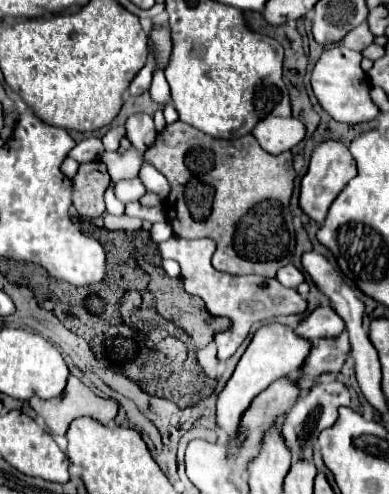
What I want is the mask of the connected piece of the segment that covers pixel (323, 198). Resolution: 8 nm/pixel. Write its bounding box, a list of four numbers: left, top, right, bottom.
[299,141,357,225]

